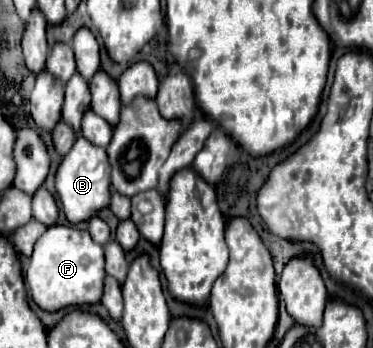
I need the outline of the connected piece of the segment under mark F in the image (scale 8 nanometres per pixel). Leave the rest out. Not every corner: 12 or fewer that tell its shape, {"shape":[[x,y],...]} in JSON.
{"shape":[[51,225],[25,281],[47,311],[101,299],[103,247]]}

